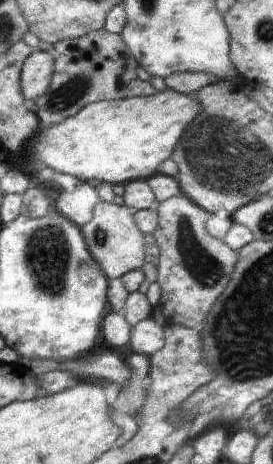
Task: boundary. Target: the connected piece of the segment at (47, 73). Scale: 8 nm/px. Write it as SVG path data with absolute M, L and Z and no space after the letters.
M34 50L21 68L21 87L25 101L36 100L53 82L55 59L48 50Z

